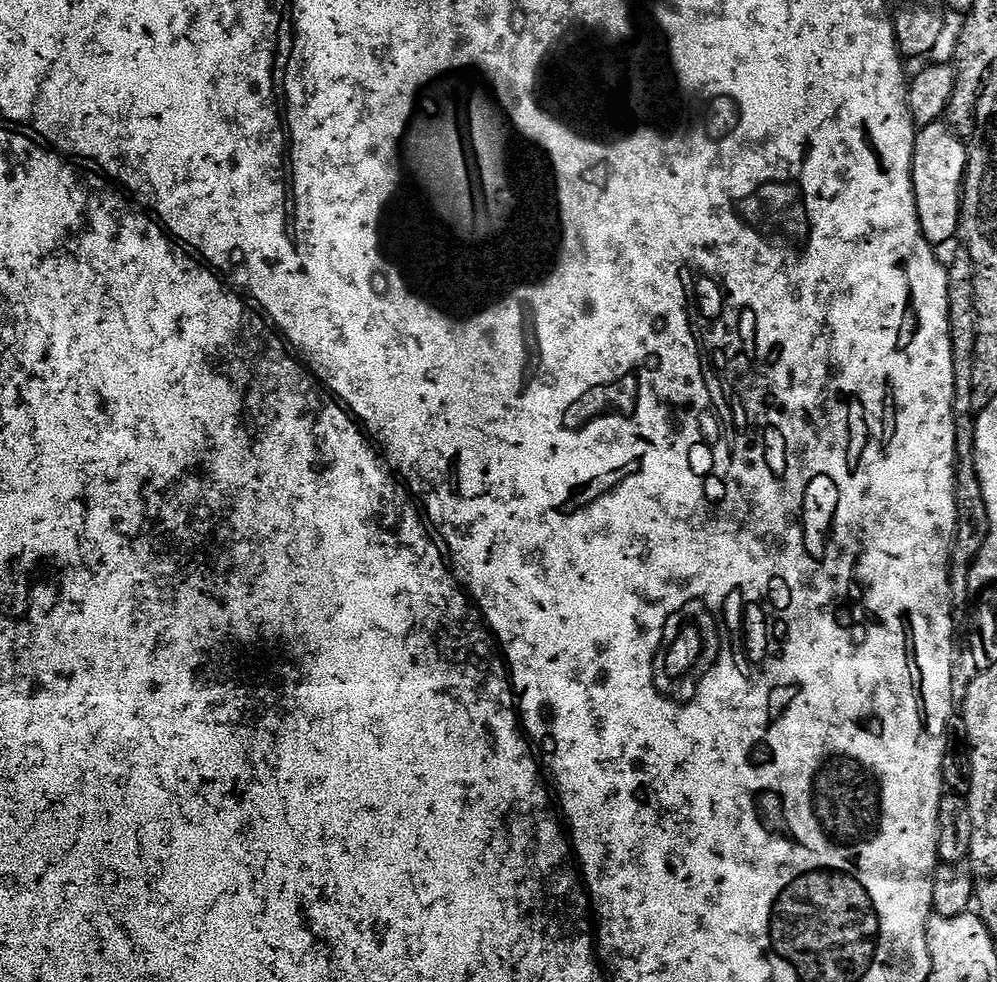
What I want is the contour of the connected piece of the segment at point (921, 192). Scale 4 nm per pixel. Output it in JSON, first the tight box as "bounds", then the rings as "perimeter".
{"bounds":[912,122,968,246],"perimeter":[[[937,122],[919,129],[912,155],[912,185],[918,222],[929,244],[941,246],[957,239],[960,230],[960,193],[964,191],[964,171],[968,148],[959,131],[948,122]]]}

